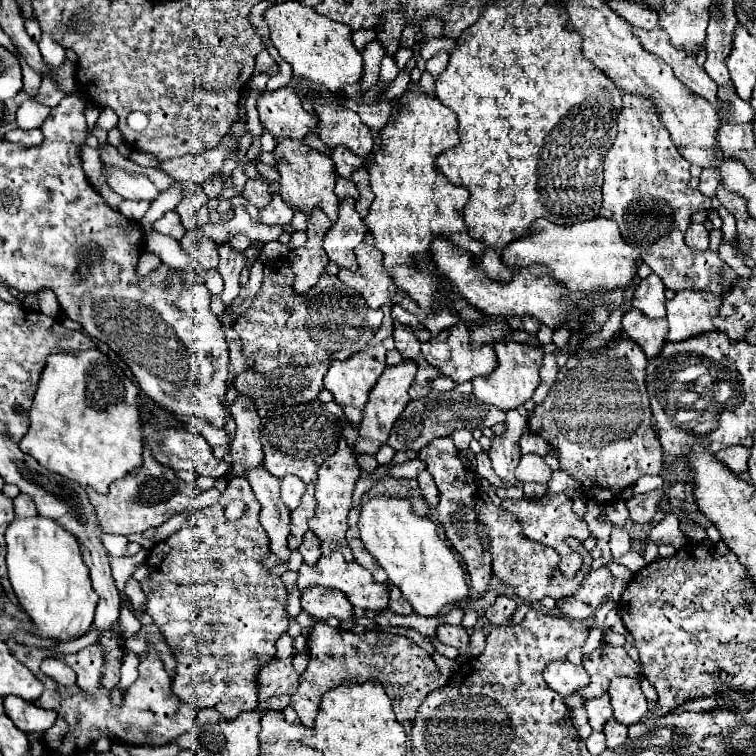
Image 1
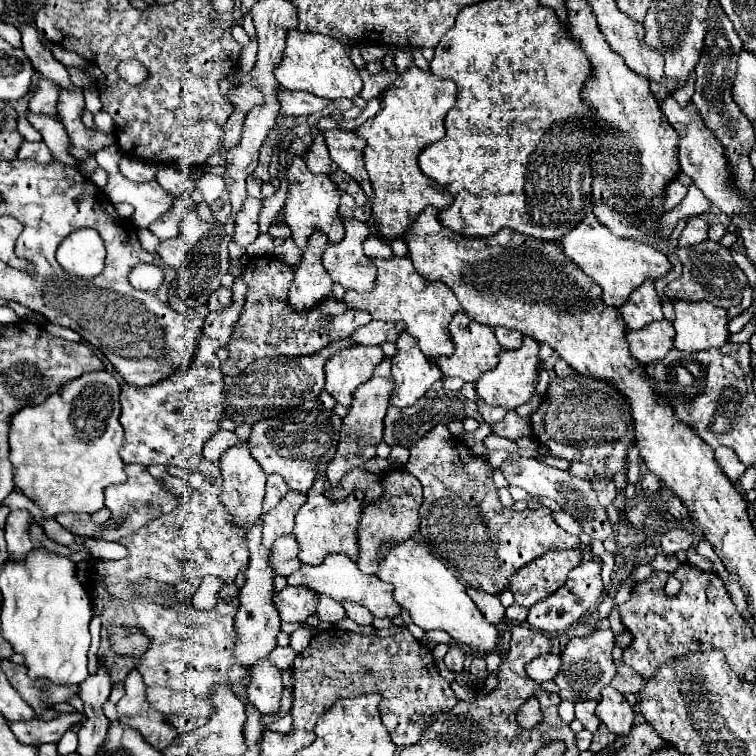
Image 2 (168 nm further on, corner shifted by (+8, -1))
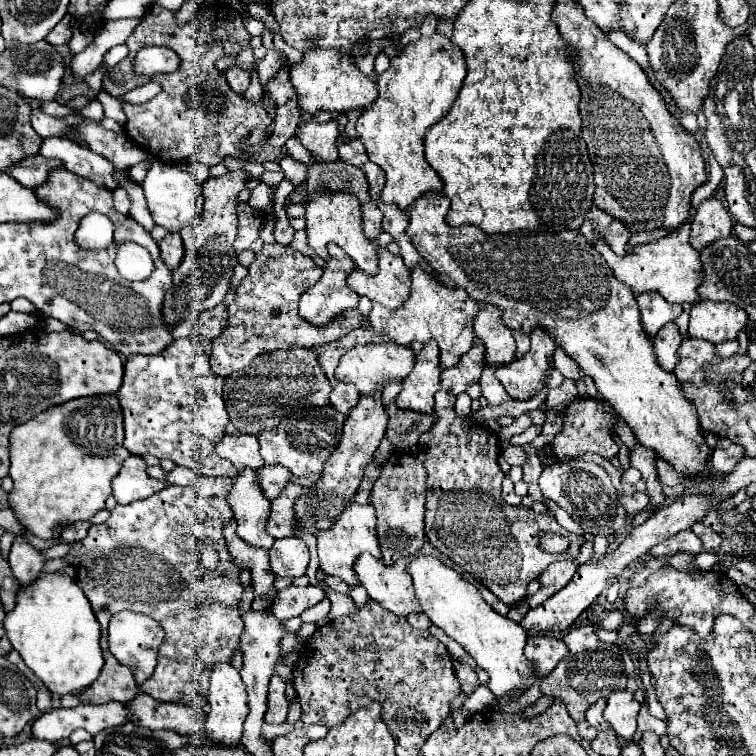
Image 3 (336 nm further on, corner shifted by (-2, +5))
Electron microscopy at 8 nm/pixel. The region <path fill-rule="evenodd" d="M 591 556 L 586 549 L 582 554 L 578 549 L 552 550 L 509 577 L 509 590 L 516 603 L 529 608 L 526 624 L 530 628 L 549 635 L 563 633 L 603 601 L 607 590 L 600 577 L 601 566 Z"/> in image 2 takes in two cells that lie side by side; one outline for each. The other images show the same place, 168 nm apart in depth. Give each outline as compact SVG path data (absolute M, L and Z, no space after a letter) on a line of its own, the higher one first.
M578 549L552 550L517 569L509 577L509 590L516 603L530 608L558 591L581 559Z
M585 549L579 564L568 573L566 583L563 583L558 591L529 608L526 624L530 628L549 633L549 635L563 633L572 625L580 623L580 618L584 614L603 601L607 590L600 577L601 566L591 556L592 553Z

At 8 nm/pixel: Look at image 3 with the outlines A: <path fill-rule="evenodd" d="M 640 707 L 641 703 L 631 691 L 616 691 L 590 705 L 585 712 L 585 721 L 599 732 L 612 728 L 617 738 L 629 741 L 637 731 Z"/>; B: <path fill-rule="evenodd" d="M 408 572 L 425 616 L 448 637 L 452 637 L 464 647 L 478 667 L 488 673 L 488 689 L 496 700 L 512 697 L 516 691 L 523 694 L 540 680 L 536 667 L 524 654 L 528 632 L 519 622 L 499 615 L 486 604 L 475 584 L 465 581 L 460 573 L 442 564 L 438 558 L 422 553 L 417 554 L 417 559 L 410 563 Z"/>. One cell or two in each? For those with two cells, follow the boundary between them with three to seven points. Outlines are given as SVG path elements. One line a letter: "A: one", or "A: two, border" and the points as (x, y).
A: two, border (607, 698), (602, 715), (610, 728)
B: one

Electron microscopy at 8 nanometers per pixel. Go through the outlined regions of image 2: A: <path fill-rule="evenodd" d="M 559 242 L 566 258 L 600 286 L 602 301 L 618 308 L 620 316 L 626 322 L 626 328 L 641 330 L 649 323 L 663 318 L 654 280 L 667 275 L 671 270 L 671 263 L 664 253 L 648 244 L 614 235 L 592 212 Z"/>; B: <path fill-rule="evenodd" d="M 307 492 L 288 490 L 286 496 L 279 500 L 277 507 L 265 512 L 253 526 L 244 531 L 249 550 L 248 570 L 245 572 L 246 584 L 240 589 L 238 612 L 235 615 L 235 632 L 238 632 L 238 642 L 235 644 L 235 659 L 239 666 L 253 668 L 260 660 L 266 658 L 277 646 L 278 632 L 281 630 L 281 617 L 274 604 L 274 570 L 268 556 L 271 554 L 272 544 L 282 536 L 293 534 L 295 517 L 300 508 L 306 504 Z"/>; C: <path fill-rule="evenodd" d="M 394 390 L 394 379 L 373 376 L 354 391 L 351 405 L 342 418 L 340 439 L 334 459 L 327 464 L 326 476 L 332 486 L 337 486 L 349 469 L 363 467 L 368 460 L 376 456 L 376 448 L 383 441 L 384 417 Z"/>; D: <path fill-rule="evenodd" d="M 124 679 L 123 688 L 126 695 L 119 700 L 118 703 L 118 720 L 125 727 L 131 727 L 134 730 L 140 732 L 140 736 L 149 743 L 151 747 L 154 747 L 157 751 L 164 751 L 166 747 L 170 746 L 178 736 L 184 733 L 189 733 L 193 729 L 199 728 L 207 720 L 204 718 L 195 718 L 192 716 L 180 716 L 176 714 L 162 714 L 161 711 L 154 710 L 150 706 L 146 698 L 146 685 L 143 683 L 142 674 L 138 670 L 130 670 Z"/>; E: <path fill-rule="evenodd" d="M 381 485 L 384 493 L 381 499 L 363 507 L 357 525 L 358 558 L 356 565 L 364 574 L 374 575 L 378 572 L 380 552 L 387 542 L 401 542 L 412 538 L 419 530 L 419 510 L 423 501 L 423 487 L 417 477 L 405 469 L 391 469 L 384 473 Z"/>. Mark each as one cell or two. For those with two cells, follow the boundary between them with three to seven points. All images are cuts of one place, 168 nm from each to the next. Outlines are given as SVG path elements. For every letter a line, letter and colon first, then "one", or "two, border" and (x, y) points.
A: two, border (653, 280), (647, 279), (642, 282), (618, 308)
B: two, border (262, 517), (261, 542), (270, 548)
C: one
D: one
E: one

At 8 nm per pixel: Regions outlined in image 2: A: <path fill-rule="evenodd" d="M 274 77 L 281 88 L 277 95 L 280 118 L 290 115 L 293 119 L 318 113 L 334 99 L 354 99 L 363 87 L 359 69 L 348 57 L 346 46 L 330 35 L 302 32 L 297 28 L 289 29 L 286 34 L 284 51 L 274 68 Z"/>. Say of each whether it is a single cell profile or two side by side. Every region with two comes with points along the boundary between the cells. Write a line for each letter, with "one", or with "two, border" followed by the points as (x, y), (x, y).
A: two, border (281, 88), (291, 91), (304, 91), (330, 100)

